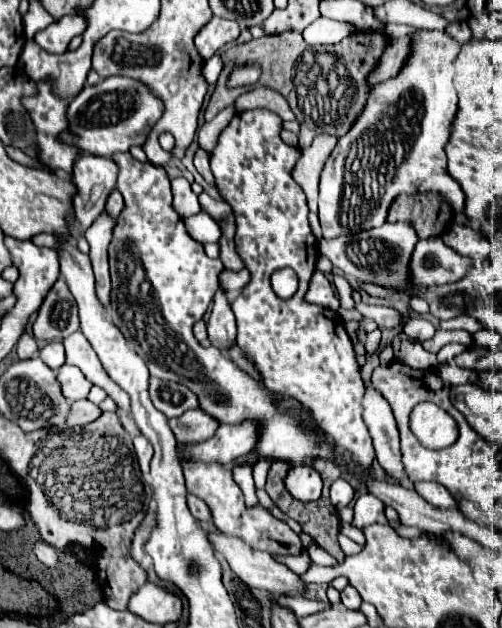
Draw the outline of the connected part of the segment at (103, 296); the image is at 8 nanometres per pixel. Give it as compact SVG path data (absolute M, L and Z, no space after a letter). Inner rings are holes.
M103 212L93 222L93 226L85 232L85 238L91 246L89 258L95 272L97 298L105 308L111 304L111 278L109 278L109 264L107 264L107 246L111 242L111 228L113 228L113 218L105 216Z

